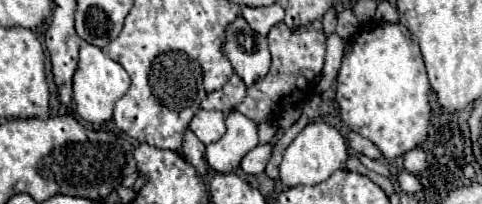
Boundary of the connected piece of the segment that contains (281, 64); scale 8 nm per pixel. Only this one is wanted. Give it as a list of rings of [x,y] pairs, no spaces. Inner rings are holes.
[[[316,19],[310,25],[302,27],[288,27],[284,21],[276,23],[270,33],[268,33],[268,43],[270,43],[270,53],[272,53],[272,65],[266,77],[258,79],[248,87],[248,93],[234,111],[246,115],[254,123],[264,123],[268,117],[274,113],[294,107],[314,93],[314,77],[320,75],[324,67],[324,55],[326,55],[326,35],[322,31],[322,21]]]

